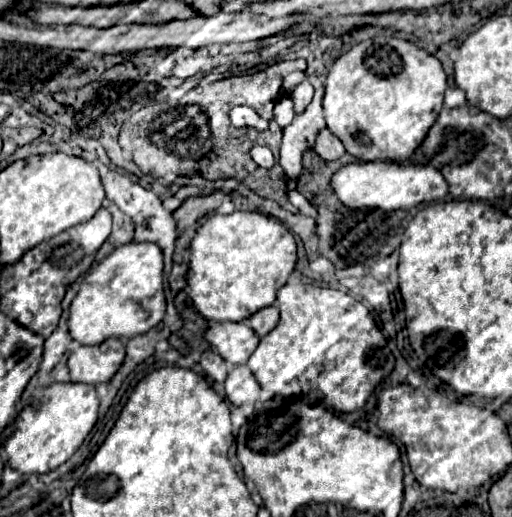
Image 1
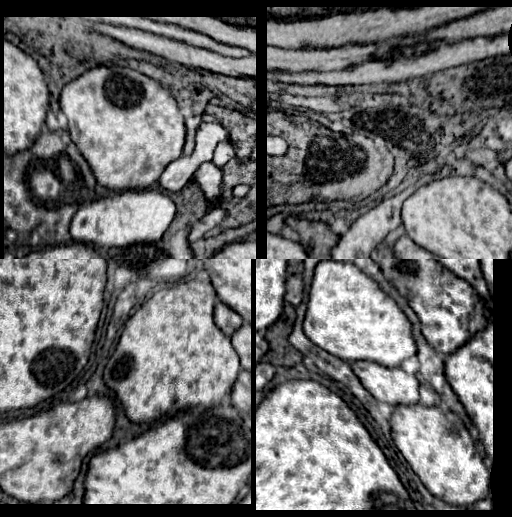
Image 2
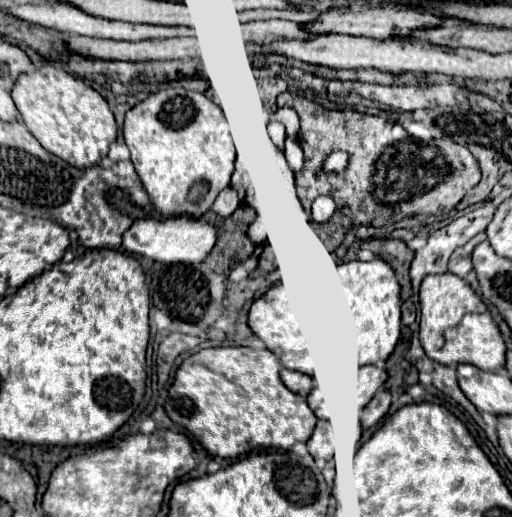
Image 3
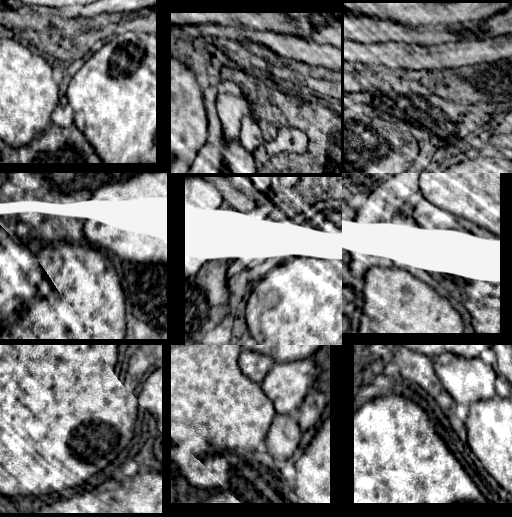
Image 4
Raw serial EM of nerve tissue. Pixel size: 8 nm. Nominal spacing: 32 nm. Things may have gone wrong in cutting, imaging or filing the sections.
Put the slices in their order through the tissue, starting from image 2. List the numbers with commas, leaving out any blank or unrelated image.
2, 4, 1, 3

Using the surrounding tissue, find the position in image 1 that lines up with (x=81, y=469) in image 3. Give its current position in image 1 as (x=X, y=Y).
(x=480, y=422)

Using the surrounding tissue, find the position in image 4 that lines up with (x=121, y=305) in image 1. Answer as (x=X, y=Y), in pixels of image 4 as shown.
(x=405, y=323)

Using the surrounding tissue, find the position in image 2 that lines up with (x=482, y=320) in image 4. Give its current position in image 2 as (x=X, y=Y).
(x=430, y=325)

